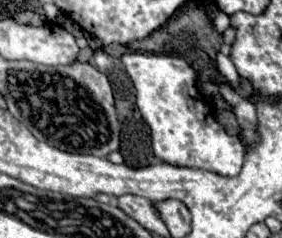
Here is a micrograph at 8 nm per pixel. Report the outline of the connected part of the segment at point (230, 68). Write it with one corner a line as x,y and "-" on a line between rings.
217,53
217,67
219,67
219,71
229,79
229,83
233,85
233,87
237,87
239,85
239,75
237,75
237,69
235,69
235,65
231,63
231,59
227,57
227,55
223,55
223,53

